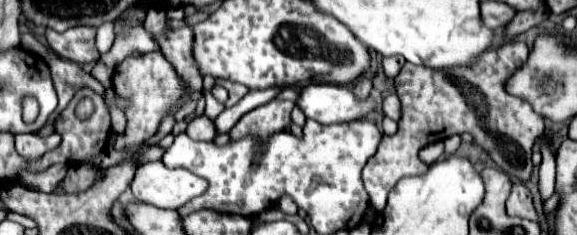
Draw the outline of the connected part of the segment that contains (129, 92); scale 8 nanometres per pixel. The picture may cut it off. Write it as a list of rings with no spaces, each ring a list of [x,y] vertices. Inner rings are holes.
[[[147,52],[139,58],[125,58],[117,68],[115,68],[115,80],[113,80],[115,90],[119,90],[121,96],[131,100],[127,114],[127,130],[125,136],[117,136],[115,148],[127,148],[131,144],[141,144],[159,130],[159,122],[171,112],[179,112],[187,102],[197,102],[203,94],[197,90],[189,90],[187,82],[177,74],[177,70],[163,58],[161,52]]]

